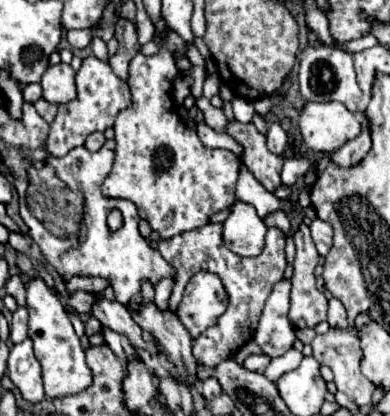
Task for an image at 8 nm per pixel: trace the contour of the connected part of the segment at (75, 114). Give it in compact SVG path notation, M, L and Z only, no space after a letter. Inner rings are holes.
M90 56L82 62L82 68L76 74L76 88L78 96L70 100L68 104L58 106L58 114L52 122L50 136L44 144L44 150L52 156L66 156L72 148L82 146L86 142L86 136L100 130L114 126L114 120L120 110L124 110L130 104L130 88L126 82L122 82L110 68L110 64L98 60L96 56Z

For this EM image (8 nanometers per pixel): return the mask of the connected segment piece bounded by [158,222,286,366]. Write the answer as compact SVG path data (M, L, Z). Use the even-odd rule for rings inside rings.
M208 222L202 228L178 234L168 240L160 240L160 248L158 248L160 254L176 270L176 284L174 284L174 290L170 296L170 308L174 312L182 300L182 292L184 292L188 278L194 276L200 268L216 272L222 278L228 298L230 298L228 308L220 316L218 324L208 328L200 338L194 340L192 352L194 352L196 360L200 360L206 366L216 366L218 362L232 358L246 344L246 340L254 334L262 308L264 308L264 302L270 296L274 284L280 280L280 274L284 274L284 268L286 268L284 248L286 248L286 234L278 228L268 228L266 248L262 250L262 254L256 258L242 258L242 256L230 252L230 248L226 248L226 244L222 240L222 222Z

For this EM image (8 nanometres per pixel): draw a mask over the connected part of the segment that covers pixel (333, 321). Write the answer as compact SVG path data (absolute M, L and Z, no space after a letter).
M338 298L328 300L328 324L338 326L338 328L348 328L346 310L344 310L344 304Z

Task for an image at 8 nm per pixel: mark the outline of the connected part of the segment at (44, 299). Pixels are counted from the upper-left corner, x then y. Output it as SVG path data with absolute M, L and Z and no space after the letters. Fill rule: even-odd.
M36 274L34 278L28 280L28 286L26 286L26 306L30 312L28 336L32 338L34 354L38 362L42 364L42 380L44 380L46 396L50 398L70 396L70 394L78 394L84 388L88 388L92 384L92 374L84 360L84 348L72 328L66 306L62 304L56 288L50 288Z

